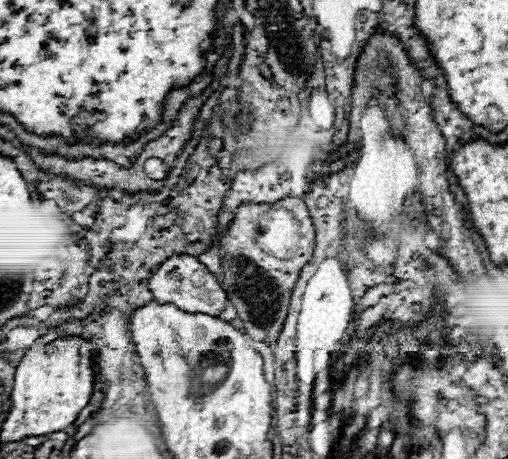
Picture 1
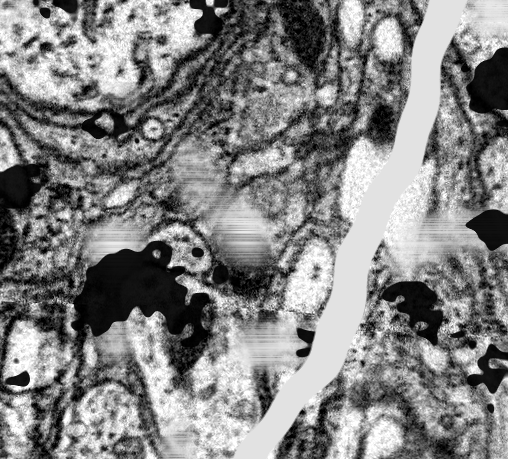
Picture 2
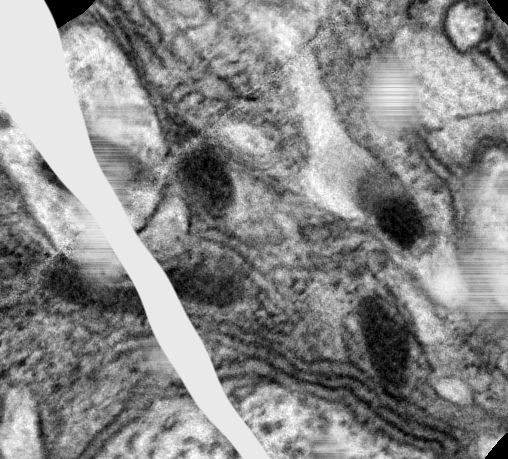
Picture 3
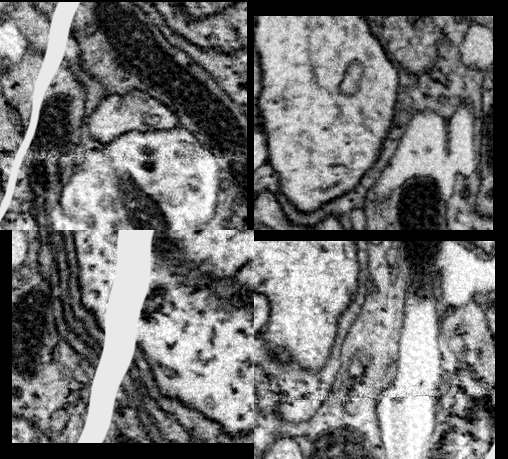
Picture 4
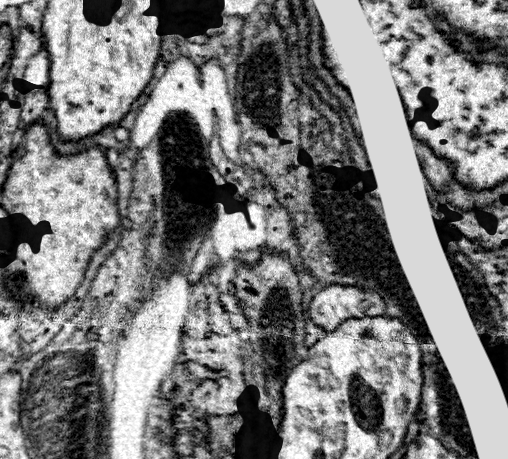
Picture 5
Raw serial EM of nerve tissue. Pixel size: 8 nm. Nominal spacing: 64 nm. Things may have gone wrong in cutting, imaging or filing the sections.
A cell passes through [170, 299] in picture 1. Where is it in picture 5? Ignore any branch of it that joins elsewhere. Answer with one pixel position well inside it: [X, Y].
[329, 308]

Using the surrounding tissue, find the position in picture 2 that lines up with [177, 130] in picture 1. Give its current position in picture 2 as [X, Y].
[173, 89]

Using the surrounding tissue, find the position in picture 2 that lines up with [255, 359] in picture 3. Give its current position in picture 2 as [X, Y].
[192, 103]

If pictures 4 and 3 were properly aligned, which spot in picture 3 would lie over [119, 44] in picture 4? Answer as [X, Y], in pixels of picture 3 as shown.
[216, 271]

